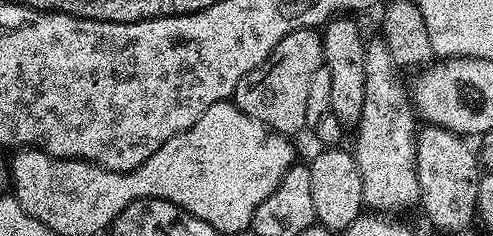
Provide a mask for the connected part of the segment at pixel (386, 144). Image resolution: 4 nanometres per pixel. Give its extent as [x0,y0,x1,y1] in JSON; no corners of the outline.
[353,37,420,215]

